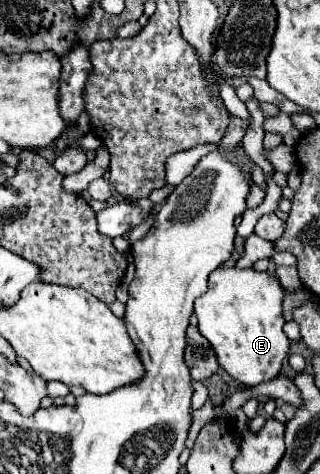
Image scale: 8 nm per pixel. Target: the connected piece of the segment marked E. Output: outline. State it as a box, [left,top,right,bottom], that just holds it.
[195,268,289,388]

